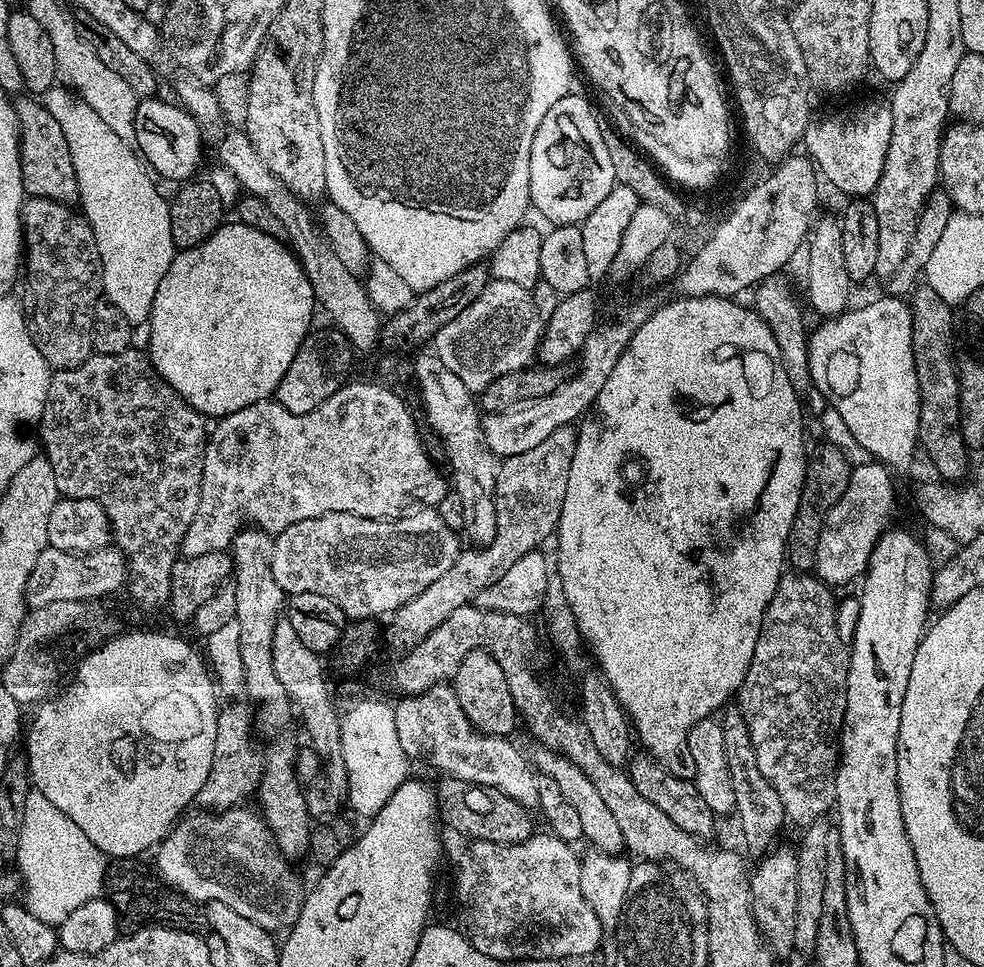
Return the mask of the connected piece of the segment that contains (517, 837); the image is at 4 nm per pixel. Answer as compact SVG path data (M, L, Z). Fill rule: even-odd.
M444 776L441 781L441 784L435 785L438 816L445 825L448 823L458 835L468 836L469 841L485 840L499 844L517 844L534 835L533 813L514 798L499 792L497 788L478 786L453 776Z

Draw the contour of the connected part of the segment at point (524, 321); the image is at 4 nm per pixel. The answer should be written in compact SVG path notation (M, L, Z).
M489 279L486 290L482 290L482 294L478 294L478 298L470 302L470 306L466 306L466 310L462 310L462 314L458 314L454 322L446 322L446 326L438 330L434 338L436 357L442 362L442 366L446 366L446 370L450 370L450 374L458 374L458 378L466 382L473 394L483 392L486 386L490 386L490 382L494 382L494 378L502 378L502 374L516 372L533 363L545 321L542 316L540 318L540 308L532 295L529 289L518 286L518 282Z

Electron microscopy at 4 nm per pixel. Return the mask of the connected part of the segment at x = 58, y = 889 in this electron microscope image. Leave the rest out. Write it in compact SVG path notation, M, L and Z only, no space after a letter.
M35 790L29 792L26 798L26 815L22 822L22 834L16 847L14 857L15 867L18 869L19 879L22 881L22 896L24 892L23 907L28 908L34 918L42 918L42 922L53 926L59 926L78 906L86 906L86 902L97 899L104 891L104 870L106 857L103 852L46 798L46 794Z

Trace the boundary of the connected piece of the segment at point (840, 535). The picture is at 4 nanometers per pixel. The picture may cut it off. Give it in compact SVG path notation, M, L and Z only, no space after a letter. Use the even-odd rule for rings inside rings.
M879 462L867 463L857 463L853 467L846 494L842 494L830 514L826 514L820 531L814 572L829 586L848 584L856 579L859 581L868 571L874 546L893 523L892 511L896 508L893 473Z

